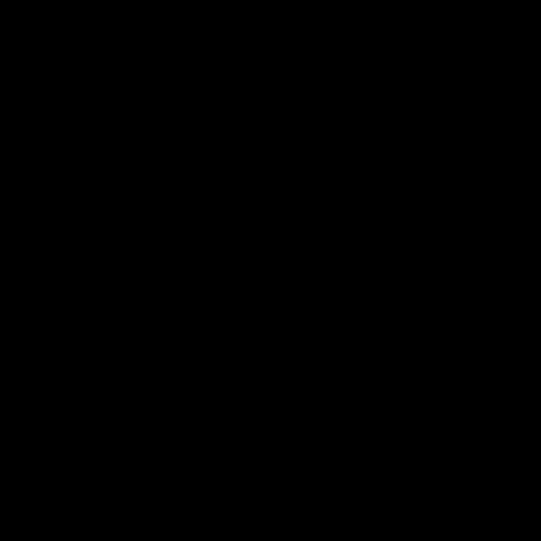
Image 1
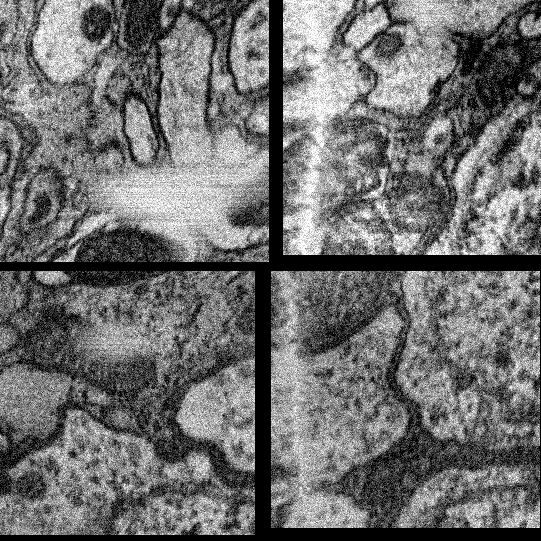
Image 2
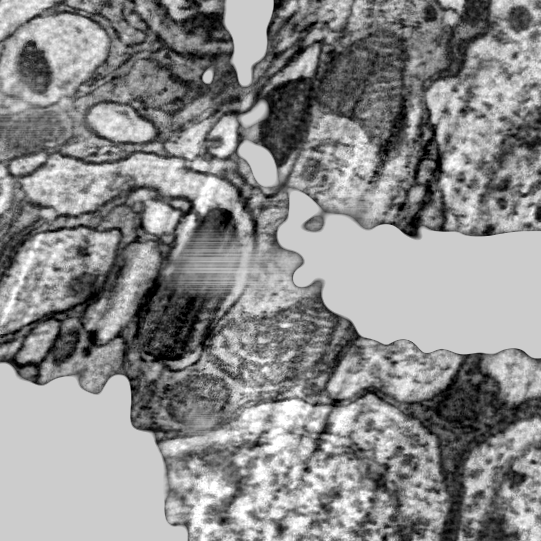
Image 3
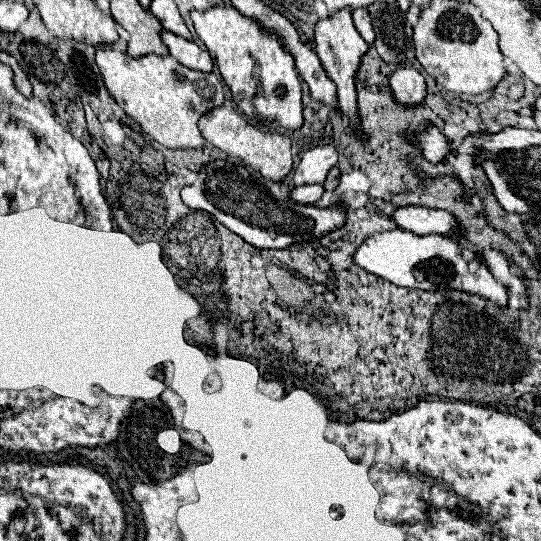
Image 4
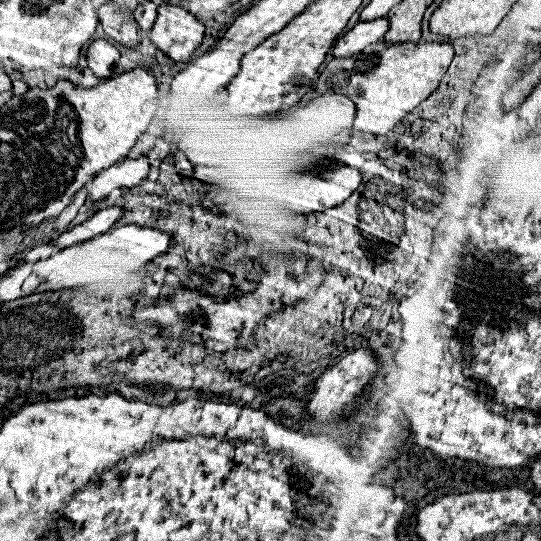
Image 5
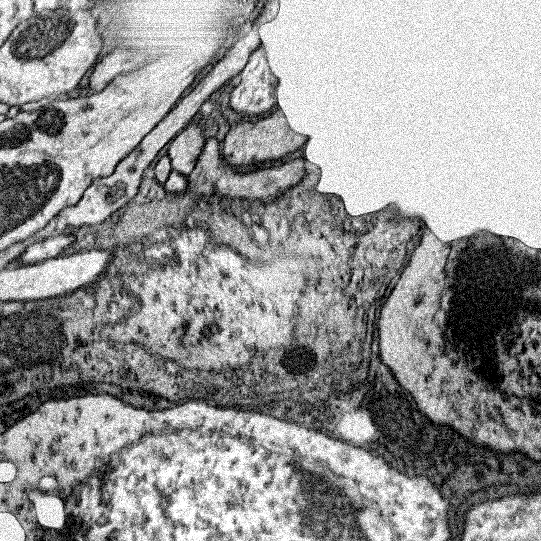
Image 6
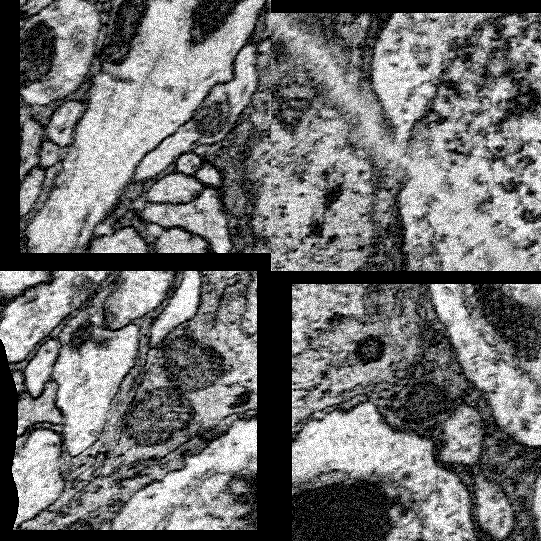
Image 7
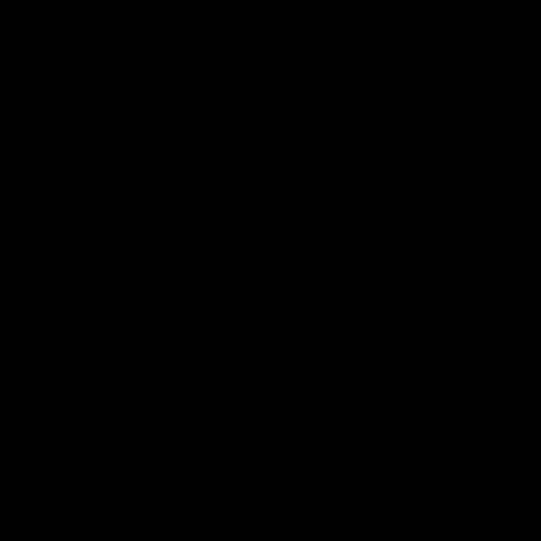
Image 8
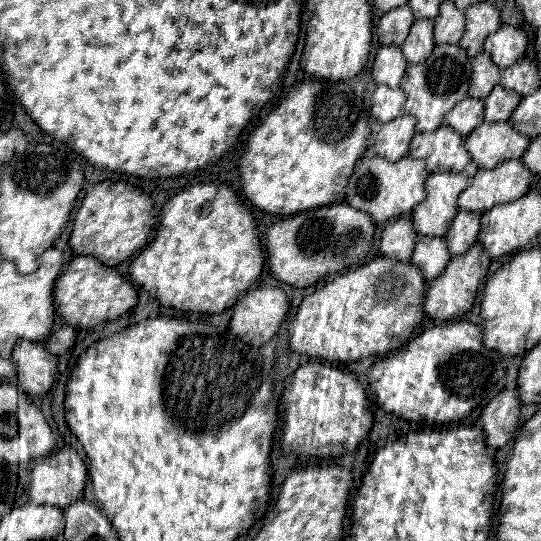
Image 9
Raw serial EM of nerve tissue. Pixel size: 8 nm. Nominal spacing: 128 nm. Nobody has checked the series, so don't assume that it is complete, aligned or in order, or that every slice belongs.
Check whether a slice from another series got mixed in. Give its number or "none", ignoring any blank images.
9

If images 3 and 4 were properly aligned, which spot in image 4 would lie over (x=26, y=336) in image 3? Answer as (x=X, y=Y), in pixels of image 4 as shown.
(x=193, y=42)

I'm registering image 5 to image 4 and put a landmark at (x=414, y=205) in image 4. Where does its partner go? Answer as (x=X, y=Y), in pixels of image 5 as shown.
(x=131, y=195)

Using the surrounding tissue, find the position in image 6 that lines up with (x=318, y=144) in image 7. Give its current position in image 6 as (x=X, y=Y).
(x=125, y=321)

